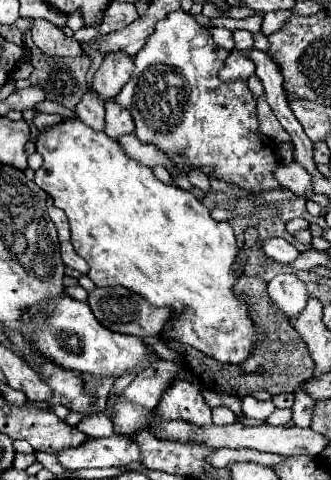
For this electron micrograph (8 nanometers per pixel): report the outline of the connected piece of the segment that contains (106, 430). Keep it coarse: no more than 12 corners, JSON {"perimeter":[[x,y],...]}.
{"perimeter":[[102,412],[85,416],[76,426],[93,438],[114,434],[113,422]]}

